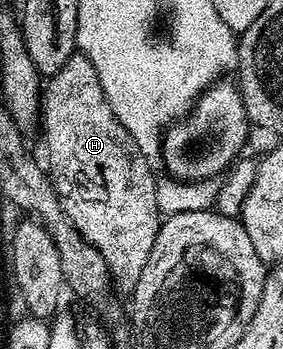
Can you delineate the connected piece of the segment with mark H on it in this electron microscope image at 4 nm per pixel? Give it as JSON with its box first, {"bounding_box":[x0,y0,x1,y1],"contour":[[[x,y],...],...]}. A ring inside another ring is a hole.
{"bounding_box":[42,53,162,293],"contour":[[[77,53],[70,56],[66,65],[62,65],[62,69],[58,69],[58,73],[54,73],[47,80],[42,91],[42,131],[43,127],[44,147],[48,150],[46,171],[52,180],[52,188],[55,189],[56,196],[60,199],[66,217],[76,226],[80,236],[90,245],[94,245],[94,249],[98,249],[98,253],[102,253],[106,265],[112,271],[115,290],[131,293],[138,285],[138,277],[142,277],[142,268],[150,257],[150,249],[154,249],[154,241],[158,237],[158,229],[162,222],[162,212],[158,209],[158,193],[156,192],[158,175],[152,172],[153,164],[144,156],[142,149],[138,149],[138,141],[134,141],[134,137],[130,137],[130,133],[126,133],[126,125],[122,125],[122,121],[118,121],[118,117],[114,117],[114,109],[110,109],[110,101],[106,101],[106,93],[102,93],[102,81],[98,81],[98,73],[94,69],[94,65],[84,55]]]}

